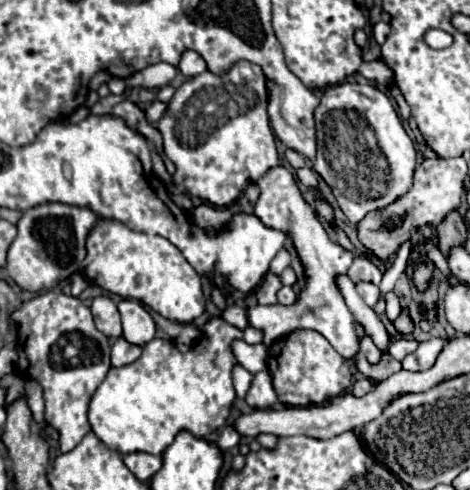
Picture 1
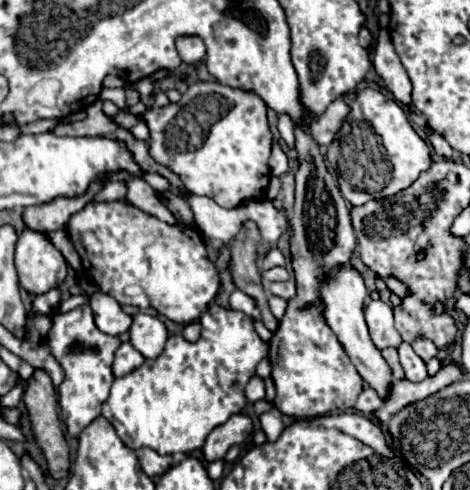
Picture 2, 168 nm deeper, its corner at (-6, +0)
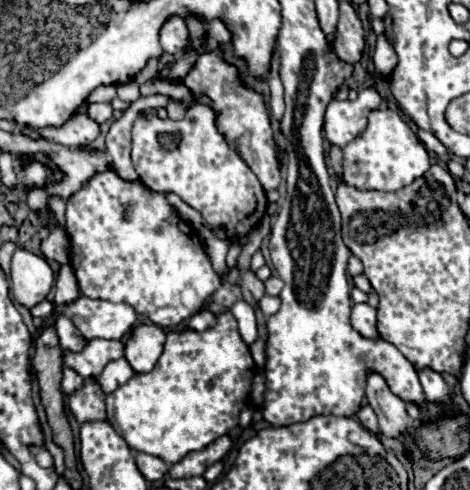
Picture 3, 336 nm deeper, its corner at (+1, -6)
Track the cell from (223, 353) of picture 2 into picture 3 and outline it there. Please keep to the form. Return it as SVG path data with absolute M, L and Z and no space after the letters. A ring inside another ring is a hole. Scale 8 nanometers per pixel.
M223 312L217 316L217 326L205 332L171 330L155 368L147 374L135 374L127 384L107 396L107 418L133 450L159 456L167 464L175 464L189 452L203 450L237 426L239 412L249 402L253 368L255 362L249 354L249 346L245 346L239 336L237 320L231 312Z

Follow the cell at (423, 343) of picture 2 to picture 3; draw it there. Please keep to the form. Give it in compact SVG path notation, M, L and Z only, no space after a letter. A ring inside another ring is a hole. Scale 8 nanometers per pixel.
M423 370L419 372L419 380L421 380L421 386L425 390L425 396L429 402L433 404L451 404L451 390L449 386L445 384L443 376L433 372L433 370Z

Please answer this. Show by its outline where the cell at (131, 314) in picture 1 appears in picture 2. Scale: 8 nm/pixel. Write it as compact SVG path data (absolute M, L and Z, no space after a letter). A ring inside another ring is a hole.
M134 314L130 326L130 344L144 356L156 358L168 340L168 330L160 318L152 314Z

